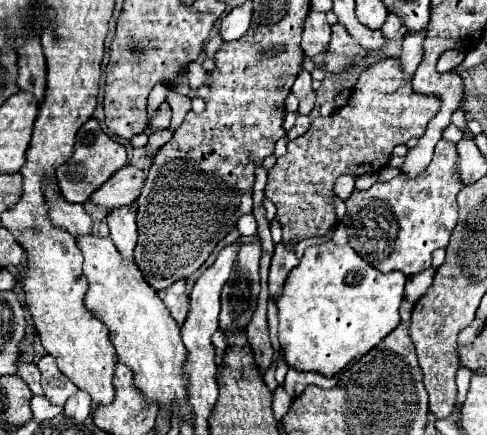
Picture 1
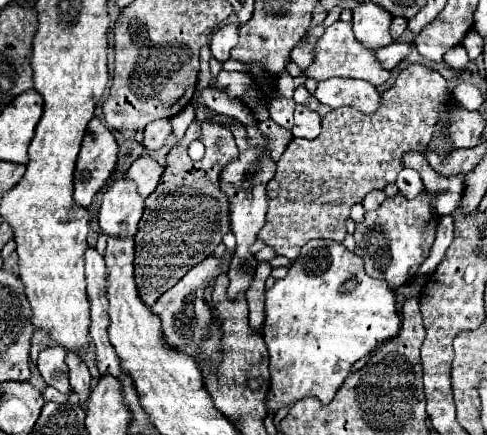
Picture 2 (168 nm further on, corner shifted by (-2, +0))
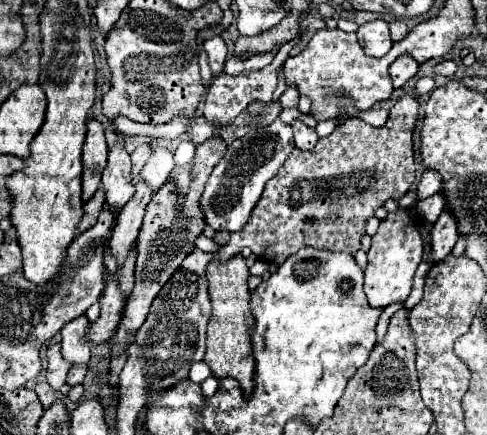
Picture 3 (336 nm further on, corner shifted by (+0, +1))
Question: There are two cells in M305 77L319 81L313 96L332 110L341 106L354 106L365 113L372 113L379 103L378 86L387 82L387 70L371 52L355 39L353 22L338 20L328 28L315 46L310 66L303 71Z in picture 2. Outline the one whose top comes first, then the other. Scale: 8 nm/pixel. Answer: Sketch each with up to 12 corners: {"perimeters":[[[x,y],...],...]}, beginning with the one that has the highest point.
{"perimeters":[[[353,22],[325,28],[303,75],[384,85],[387,70]],[[327,78],[313,96],[332,110],[372,113],[377,87],[356,78]]]}

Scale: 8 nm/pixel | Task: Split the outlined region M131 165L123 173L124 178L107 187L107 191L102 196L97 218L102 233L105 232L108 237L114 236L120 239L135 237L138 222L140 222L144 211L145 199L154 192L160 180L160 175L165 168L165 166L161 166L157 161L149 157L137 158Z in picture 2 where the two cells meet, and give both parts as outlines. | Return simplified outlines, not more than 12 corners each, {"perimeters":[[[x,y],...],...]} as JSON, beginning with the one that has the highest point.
{"perimeters":[[[140,157],[123,173],[146,199],[154,192],[165,166]],[[124,178],[106,190],[102,233],[135,237],[145,199]]]}

